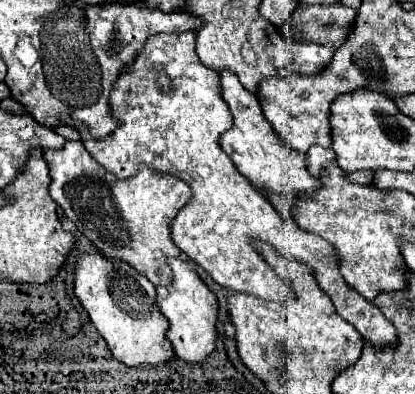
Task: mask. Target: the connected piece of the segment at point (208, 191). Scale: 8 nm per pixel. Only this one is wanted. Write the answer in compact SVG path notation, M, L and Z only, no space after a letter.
M193 31L149 37L131 69L119 77L117 89L111 93L111 113L121 125L109 137L97 141L87 133L82 122L67 115L62 115L61 120L81 133L85 149L119 179L133 177L141 165L147 165L157 173L175 175L191 187L193 199L177 213L171 235L175 245L221 287L269 301L293 301L289 285L277 277L253 247L253 241L263 241L283 257L305 263L313 271L319 287L335 303L337 313L349 321L367 343L375 349L395 349L399 341L393 323L383 317L377 305L365 301L365 297L345 283L339 273L335 247L315 233L301 231L295 221L285 221L235 169L233 161L221 149L219 137L233 127L233 119L221 97L219 75L199 61L195 39L197 35Z

